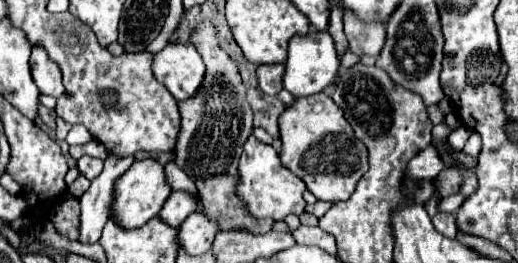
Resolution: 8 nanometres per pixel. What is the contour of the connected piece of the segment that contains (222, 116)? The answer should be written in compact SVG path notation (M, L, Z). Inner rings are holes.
M198 23L190 35L190 43L194 43L204 59L206 77L204 85L200 85L200 93L196 93L192 101L182 101L182 129L174 147L174 161L196 181L204 213L220 221L222 229L242 227L252 233L266 233L276 221L270 217L252 217L240 197L236 197L236 181L240 179L238 159L244 141L252 135L252 109L246 99L246 87L236 63L220 47L214 23Z

